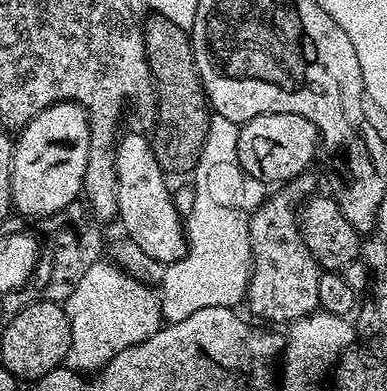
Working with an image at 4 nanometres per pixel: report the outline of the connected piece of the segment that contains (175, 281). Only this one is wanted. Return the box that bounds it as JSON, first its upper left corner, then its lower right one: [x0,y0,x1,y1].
[159,114,267,324]

